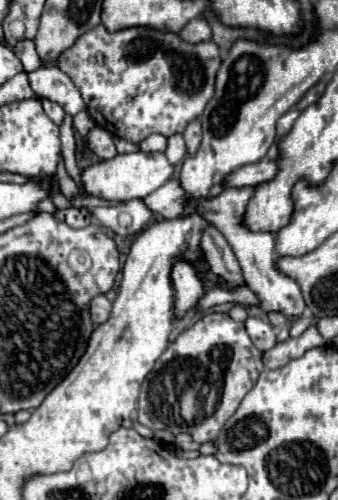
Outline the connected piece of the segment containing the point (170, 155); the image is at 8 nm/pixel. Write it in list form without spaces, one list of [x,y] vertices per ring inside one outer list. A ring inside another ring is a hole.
[[[175,134],[169,138],[169,144],[167,144],[167,150],[165,150],[165,156],[171,164],[177,164],[181,162],[185,156],[187,156],[187,150],[185,150],[185,140],[181,134]]]

